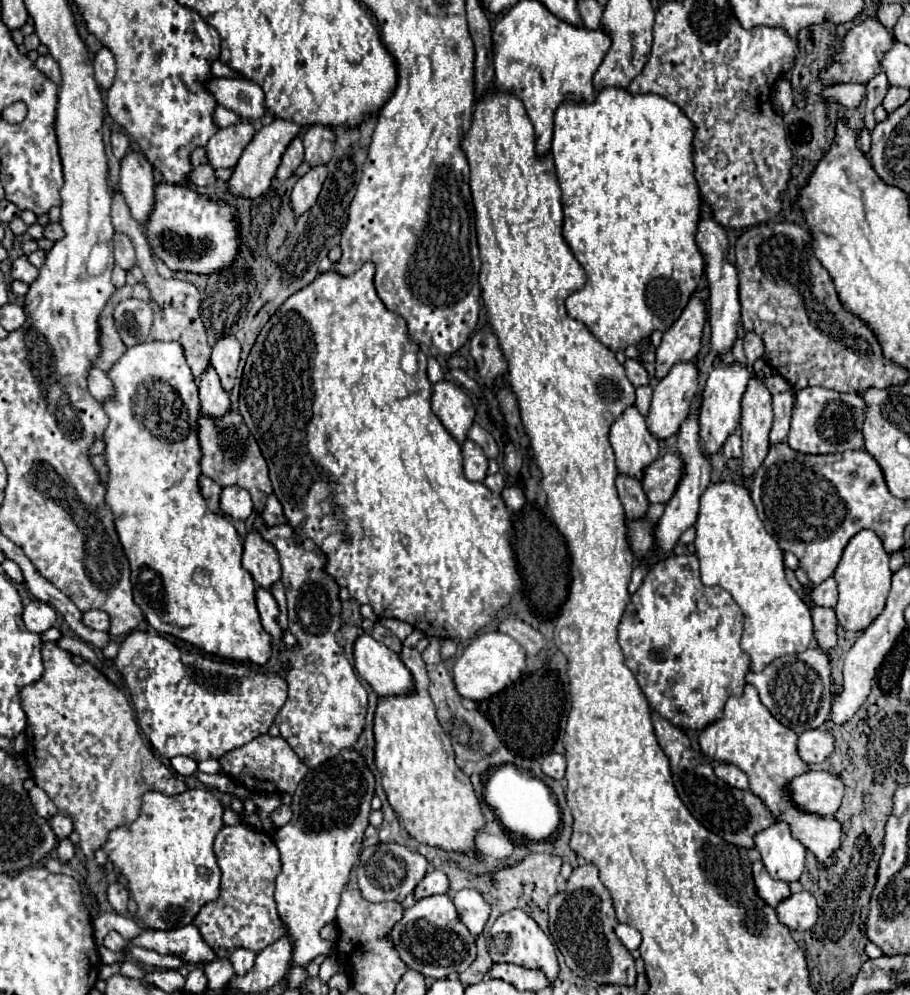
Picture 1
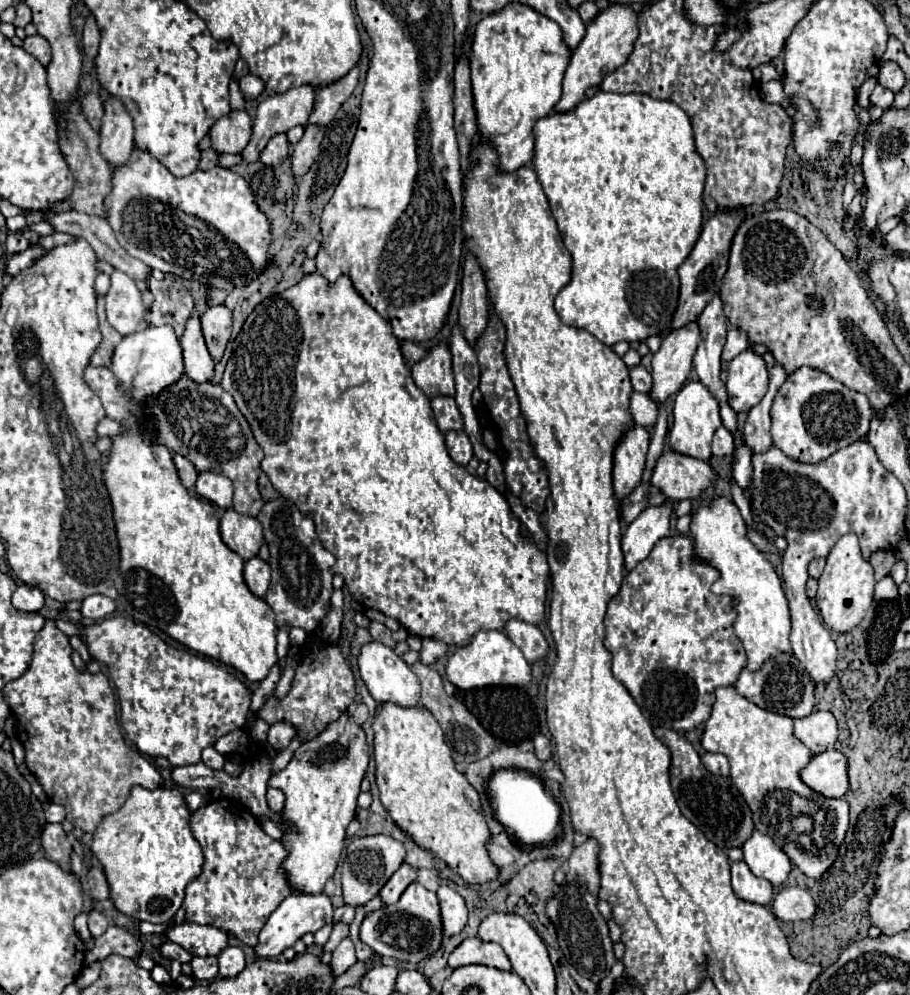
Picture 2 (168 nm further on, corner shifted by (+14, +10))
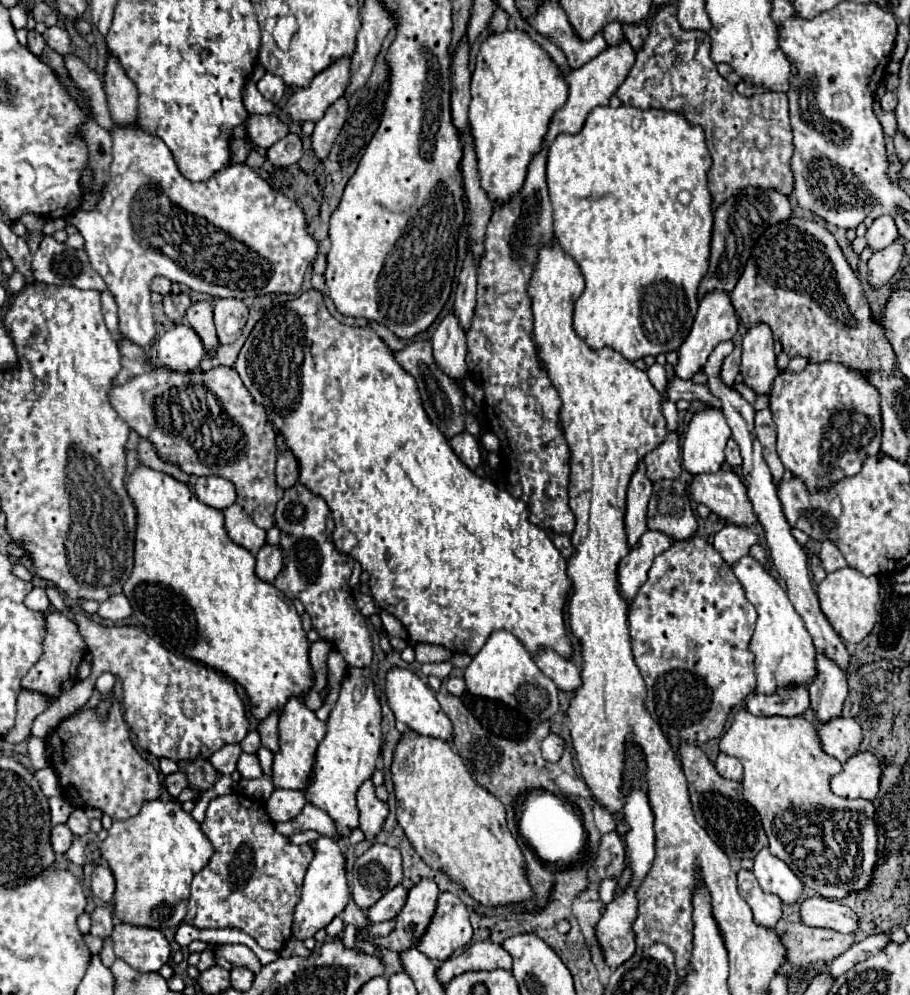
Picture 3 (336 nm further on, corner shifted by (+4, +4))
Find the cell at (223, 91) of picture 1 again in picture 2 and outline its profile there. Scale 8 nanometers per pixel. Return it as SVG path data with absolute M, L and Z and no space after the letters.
M244 76L242 82L240 82L240 92L244 96L244 100L254 100L262 94L264 90L264 82L258 78L258 76Z

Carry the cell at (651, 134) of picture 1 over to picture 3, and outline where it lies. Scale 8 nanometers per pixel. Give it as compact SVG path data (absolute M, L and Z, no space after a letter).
M598 106L590 112L582 132L578 134L560 134L548 152L548 188L550 200L554 206L554 236L562 250L574 258L578 264L586 288L576 302L574 308L574 330L576 334L592 348L600 350L604 346L620 352L626 360L634 362L646 356L668 354L678 350L680 344L686 340L696 310L698 310L698 286L704 274L708 272L708 258L710 258L710 240L712 240L712 196L706 186L706 172L712 164L704 142L704 130L700 126L690 126L682 114L666 112L666 110L638 110L632 106Z

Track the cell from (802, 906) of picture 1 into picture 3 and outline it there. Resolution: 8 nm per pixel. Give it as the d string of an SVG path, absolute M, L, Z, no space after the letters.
M822 896L804 900L800 914L802 914L804 924L808 926L832 928L842 934L852 934L858 930L858 914L852 908L836 900L826 900Z

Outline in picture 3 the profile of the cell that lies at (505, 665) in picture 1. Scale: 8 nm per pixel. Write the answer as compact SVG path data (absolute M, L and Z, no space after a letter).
M504 630L494 632L484 648L472 658L470 666L464 670L464 680L470 694L500 700L510 708L522 706L522 716L532 724L546 722L560 710L556 684L546 674L542 674L542 670L532 660L532 654L510 632Z

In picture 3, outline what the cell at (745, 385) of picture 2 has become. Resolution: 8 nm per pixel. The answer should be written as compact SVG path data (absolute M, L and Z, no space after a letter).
M756 324L750 328L742 340L742 366L740 374L744 376L746 386L758 394L770 394L776 368L774 340L768 324Z

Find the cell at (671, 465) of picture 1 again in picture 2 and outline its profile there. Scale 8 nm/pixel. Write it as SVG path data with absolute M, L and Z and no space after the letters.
M674 450L662 452L652 468L650 482L670 500L698 498L712 480L712 468L696 458Z

